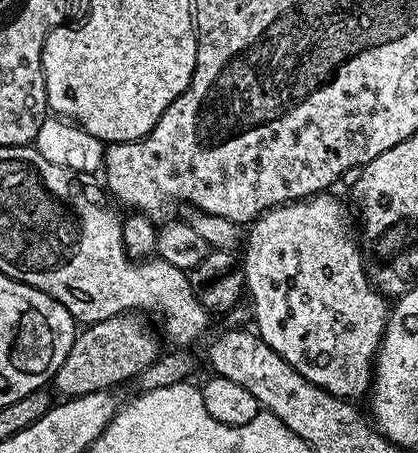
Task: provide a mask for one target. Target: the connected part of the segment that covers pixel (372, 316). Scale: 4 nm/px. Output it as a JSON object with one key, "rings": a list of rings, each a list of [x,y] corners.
{"rings":[[[318,193],[273,207],[248,224],[243,239],[243,270],[247,299],[253,302],[256,333],[312,385],[353,401],[356,395],[370,390],[377,347],[391,307],[386,296],[369,282],[361,248],[358,240],[349,236],[348,223],[349,215],[333,193]]]}

